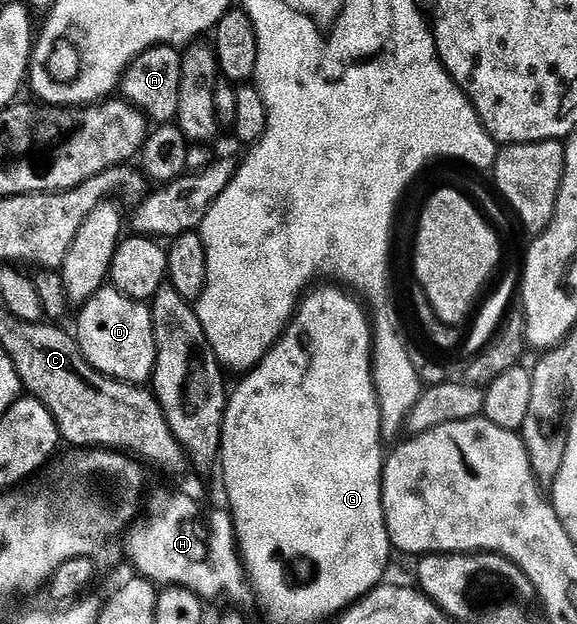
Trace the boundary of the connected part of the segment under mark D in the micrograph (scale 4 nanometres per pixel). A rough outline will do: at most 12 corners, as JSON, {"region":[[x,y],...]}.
{"region":[[113,288],[81,303],[84,360],[116,381],[154,377],[150,307]]}

